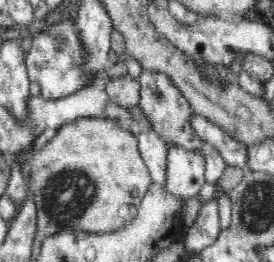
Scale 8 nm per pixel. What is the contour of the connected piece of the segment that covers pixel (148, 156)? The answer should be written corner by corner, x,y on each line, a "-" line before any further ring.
148,130
147,133
142,132
136,138
141,158
149,169
151,181
164,186
168,161
166,142
154,130

